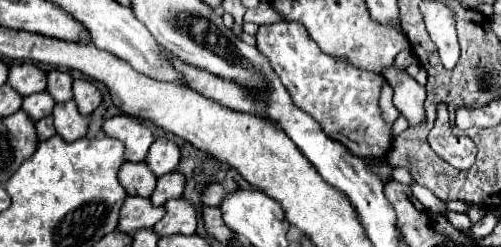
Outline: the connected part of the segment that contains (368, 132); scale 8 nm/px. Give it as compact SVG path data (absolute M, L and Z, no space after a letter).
M279 21L279 23L271 23L271 25L261 25L255 37L257 37L257 49L269 57L273 71L279 75L281 83L291 93L297 107L301 107L303 111L313 115L331 139L337 139L339 143L343 143L357 157L383 157L389 153L389 149L391 149L391 125L383 121L379 105L377 105L379 91L381 91L381 85L385 81L383 75L359 71L357 67L351 67L347 61L335 59L335 57L323 53L317 47L317 43L311 39L307 29L295 21Z

